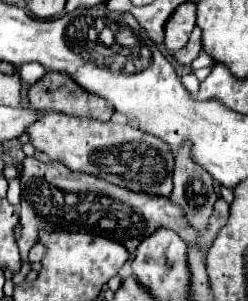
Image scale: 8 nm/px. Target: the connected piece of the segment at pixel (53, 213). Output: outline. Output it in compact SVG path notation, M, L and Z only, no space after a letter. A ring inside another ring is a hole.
M35 156L23 158L23 170L21 170L21 204L19 204L19 220L23 224L23 236L17 240L21 256L27 258L29 250L39 242L39 232L87 232L93 236L111 238L119 244L123 244L129 252L135 252L139 242L147 238L155 228L167 226L175 230L185 242L195 242L197 238L203 242L203 246L209 246L215 238L215 234L225 226L229 216L229 204L223 198L217 198L215 210L209 222L207 232L197 236L195 230L191 230L183 218L183 210L179 206L171 204L165 196L145 194L145 192L133 192L121 186L115 186L103 178L95 178L91 174L73 172L67 170L59 162L43 164Z

